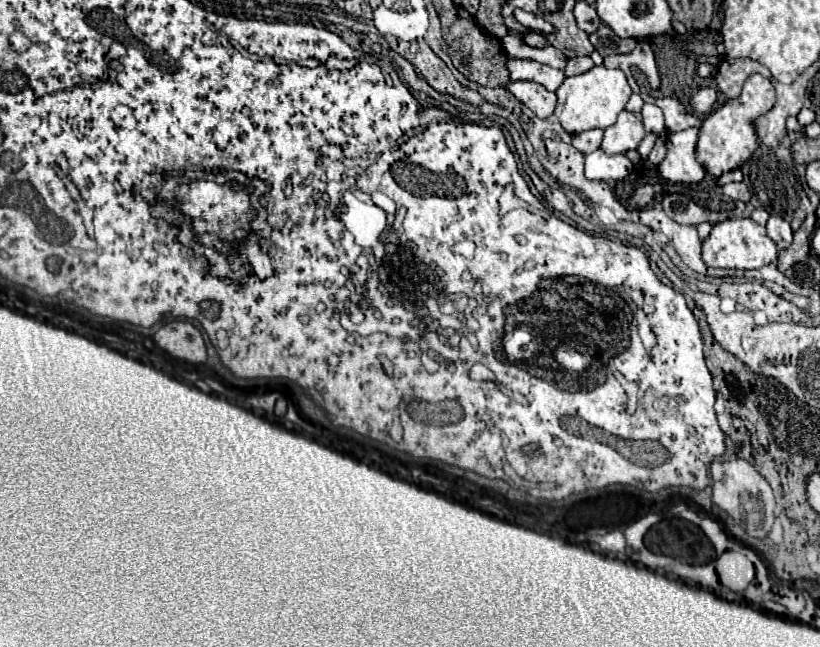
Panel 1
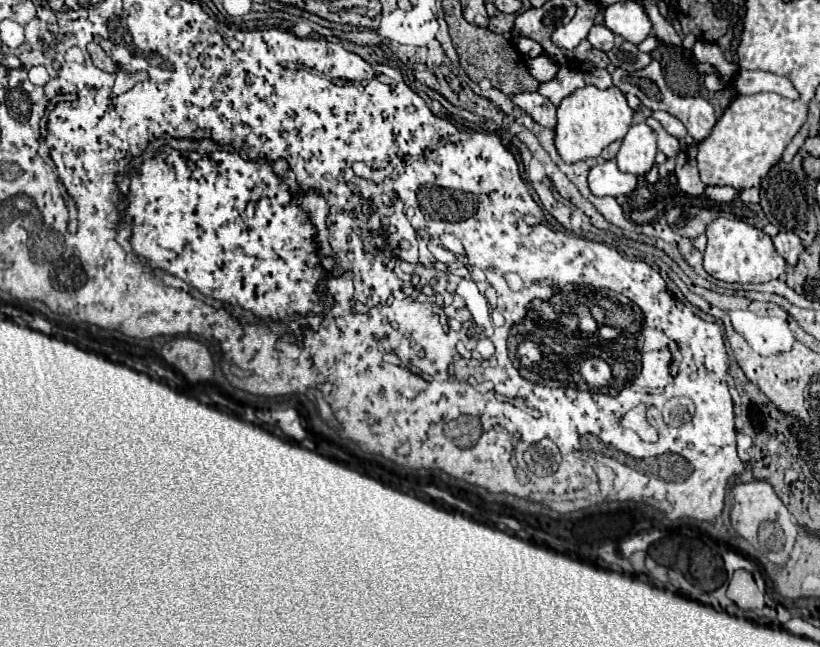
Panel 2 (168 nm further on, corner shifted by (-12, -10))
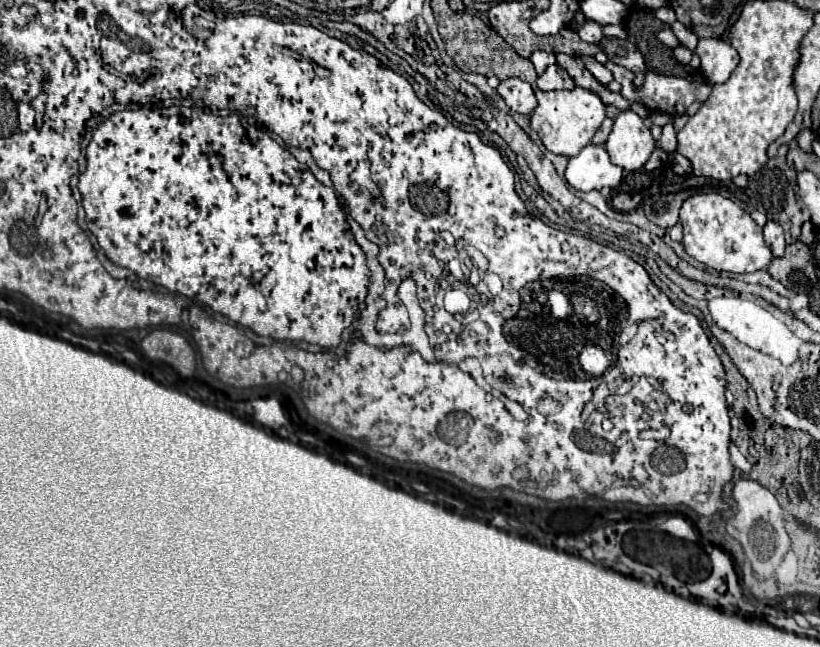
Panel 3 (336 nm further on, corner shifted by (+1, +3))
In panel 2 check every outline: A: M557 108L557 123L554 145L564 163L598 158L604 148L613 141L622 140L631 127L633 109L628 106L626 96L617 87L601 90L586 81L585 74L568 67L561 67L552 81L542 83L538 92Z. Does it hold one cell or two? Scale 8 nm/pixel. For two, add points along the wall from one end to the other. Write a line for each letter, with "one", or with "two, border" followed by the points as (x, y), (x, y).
A: two, border (588, 83), (576, 89), (555, 106)

